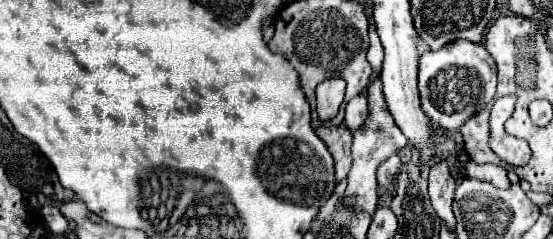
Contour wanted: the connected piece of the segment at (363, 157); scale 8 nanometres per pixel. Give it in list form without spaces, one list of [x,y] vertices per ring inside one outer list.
[[[374,77],[368,85],[368,107],[370,107],[370,115],[366,119],[366,123],[358,129],[352,131],[352,169],[348,175],[348,187],[344,197],[340,197],[340,205],[354,211],[354,213],[370,213],[374,215],[376,205],[378,205],[378,181],[376,178],[376,169],[378,163],[382,163],[382,159],[394,155],[396,151],[404,149],[408,139],[402,135],[402,131],[396,127],[386,101],[384,101],[384,93],[382,93],[382,81],[380,77]]]

